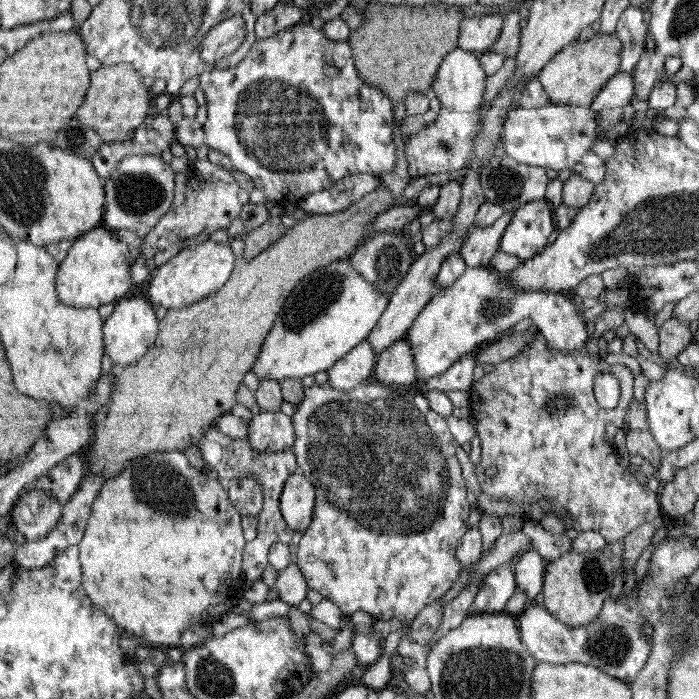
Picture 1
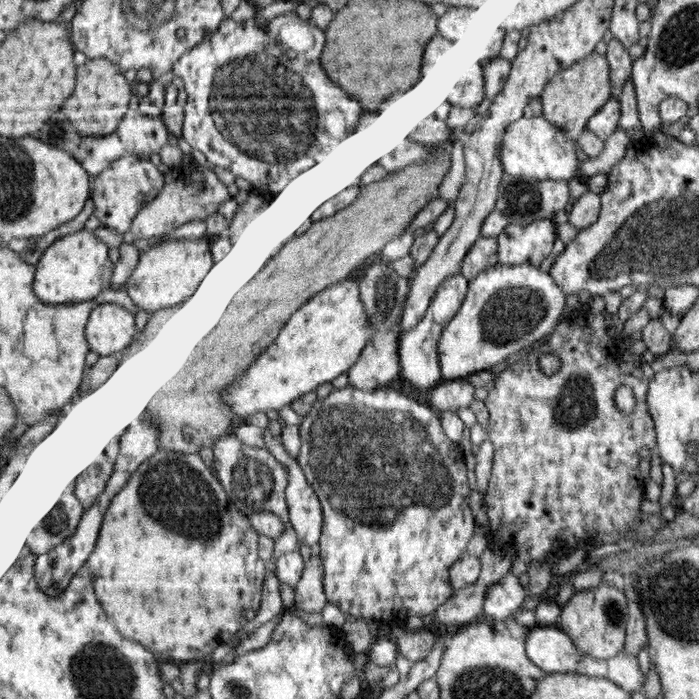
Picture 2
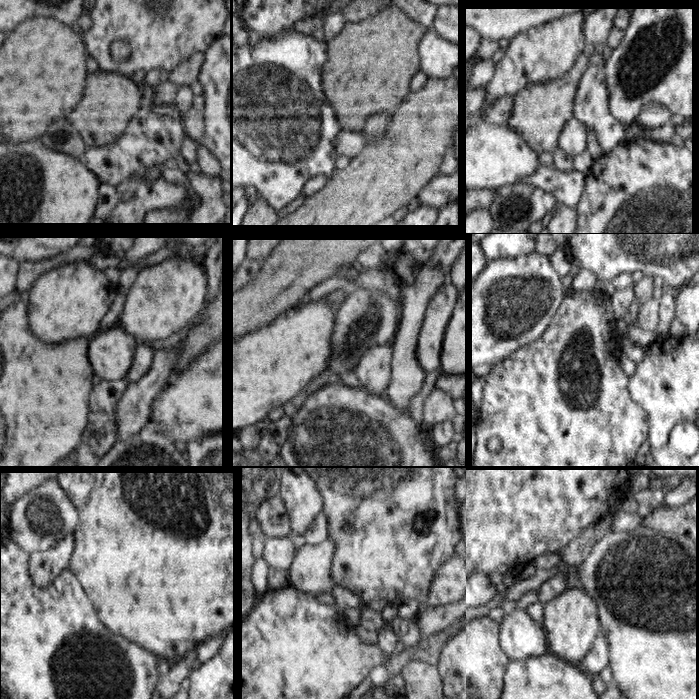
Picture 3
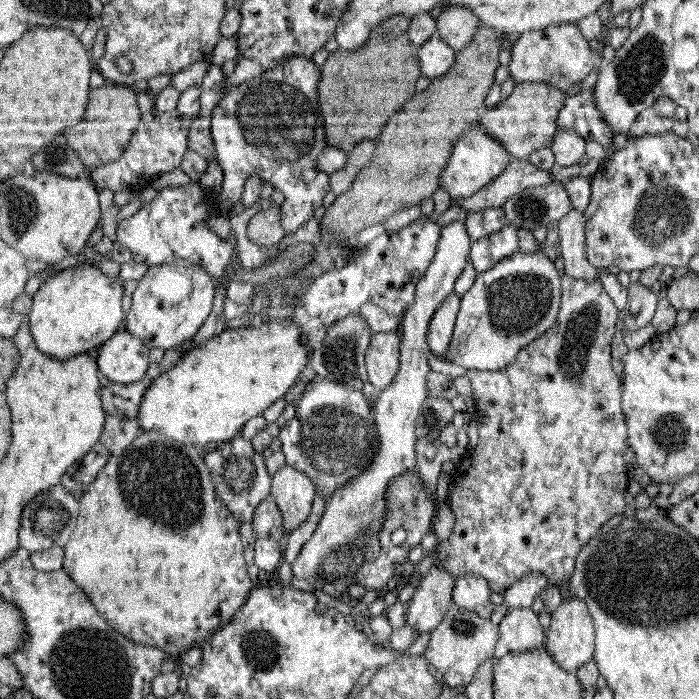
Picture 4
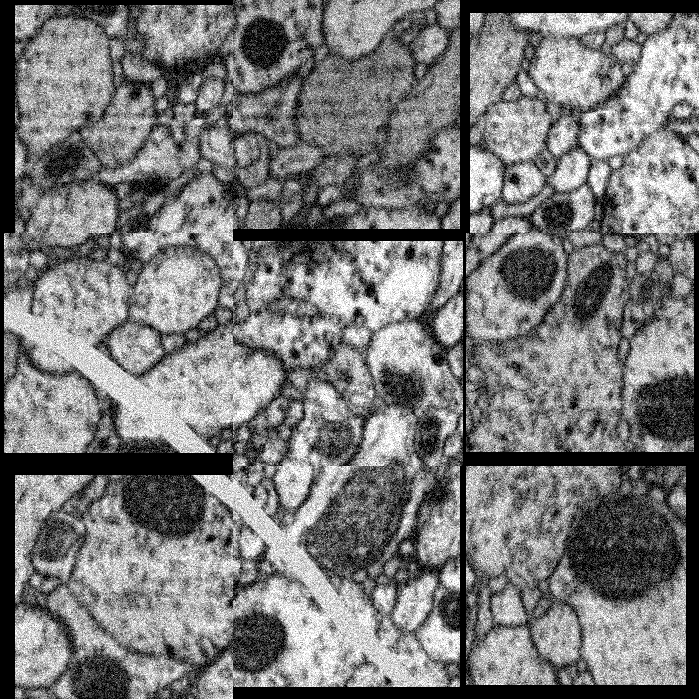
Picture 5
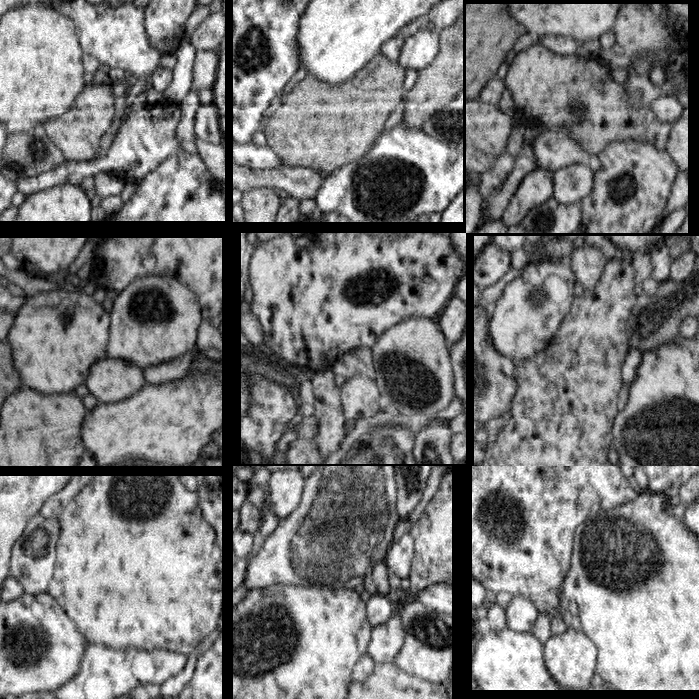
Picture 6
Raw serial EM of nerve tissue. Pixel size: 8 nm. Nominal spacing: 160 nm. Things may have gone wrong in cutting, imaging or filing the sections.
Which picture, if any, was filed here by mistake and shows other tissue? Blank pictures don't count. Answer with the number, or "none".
none

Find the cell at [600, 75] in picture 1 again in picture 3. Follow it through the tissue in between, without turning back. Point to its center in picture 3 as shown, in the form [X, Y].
[541, 111]

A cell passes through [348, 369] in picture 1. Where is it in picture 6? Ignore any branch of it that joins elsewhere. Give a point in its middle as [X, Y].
[412, 369]

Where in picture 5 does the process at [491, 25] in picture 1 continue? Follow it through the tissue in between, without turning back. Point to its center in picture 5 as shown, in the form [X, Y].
[451, 13]

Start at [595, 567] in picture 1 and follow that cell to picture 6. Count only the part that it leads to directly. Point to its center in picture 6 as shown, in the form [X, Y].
[571, 658]

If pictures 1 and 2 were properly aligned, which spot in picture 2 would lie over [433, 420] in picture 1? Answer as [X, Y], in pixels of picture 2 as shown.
[443, 428]

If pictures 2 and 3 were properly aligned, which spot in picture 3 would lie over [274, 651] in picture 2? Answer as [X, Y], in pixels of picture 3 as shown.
[263, 636]

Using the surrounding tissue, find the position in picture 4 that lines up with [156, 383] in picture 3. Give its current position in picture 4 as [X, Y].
[167, 378]

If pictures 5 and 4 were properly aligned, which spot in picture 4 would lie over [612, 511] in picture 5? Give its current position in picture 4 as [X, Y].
[619, 534]

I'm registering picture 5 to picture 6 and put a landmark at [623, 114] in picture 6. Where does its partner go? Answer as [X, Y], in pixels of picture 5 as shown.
[646, 114]

